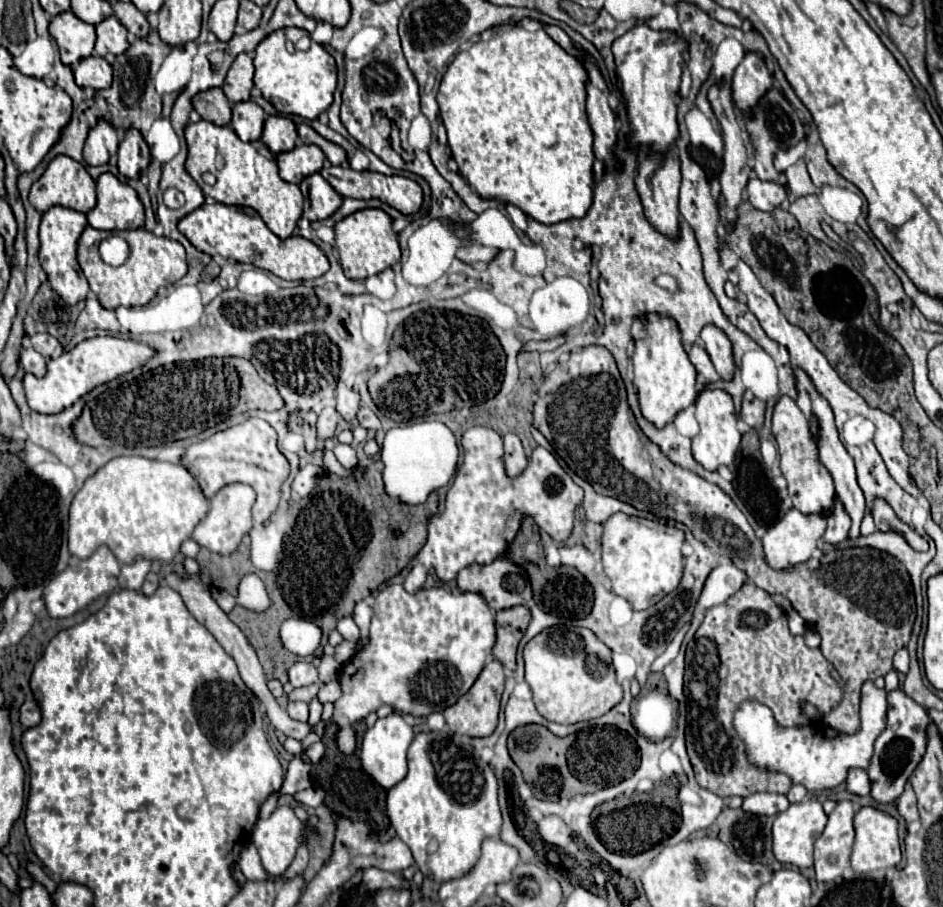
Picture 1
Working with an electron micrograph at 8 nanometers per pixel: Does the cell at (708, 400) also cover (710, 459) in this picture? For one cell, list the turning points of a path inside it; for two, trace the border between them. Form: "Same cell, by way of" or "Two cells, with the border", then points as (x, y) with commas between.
Same cell, by way of (704, 453)

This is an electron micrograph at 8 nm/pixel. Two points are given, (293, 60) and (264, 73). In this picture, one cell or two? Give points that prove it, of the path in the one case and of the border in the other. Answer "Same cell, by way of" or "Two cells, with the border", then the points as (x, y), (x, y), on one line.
Same cell, by way of (269, 79)

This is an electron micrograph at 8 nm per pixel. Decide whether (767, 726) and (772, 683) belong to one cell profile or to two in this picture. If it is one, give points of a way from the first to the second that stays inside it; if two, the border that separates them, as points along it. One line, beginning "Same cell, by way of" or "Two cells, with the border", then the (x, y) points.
Two cells, with the border (743, 702), (745, 699), (755, 698), (773, 711), (779, 725), (783, 727), (795, 726)

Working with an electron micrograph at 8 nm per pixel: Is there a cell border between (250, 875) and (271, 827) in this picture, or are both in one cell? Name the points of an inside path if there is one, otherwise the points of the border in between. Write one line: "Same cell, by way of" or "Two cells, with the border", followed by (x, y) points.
Two cells, with the border (251, 843), (257, 848), (261, 863), (263, 864), (264, 872), (267, 872), (268, 876), (271, 876), (272, 878)

